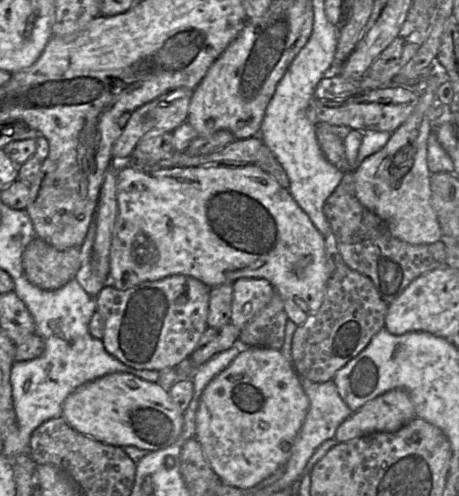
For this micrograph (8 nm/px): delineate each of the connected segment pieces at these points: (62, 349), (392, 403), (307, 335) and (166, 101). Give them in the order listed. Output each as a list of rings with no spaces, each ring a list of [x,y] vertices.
[[[16,275],[15,278],[14,292],[30,312],[35,323],[35,334],[45,343],[41,356],[27,361],[15,361],[10,374],[19,441],[22,443],[21,453],[29,454],[33,431],[45,421],[61,417],[65,399],[79,387],[116,372],[129,373],[155,383],[159,372],[126,366],[105,350],[101,339],[91,336],[89,323],[96,311],[96,300],[75,279],[60,289],[46,291],[32,285],[25,275]]]
[[[393,389],[367,402],[337,429],[338,442],[348,442],[378,432],[396,432],[415,418],[413,403],[405,390]]]
[[[332,232],[325,237],[325,254],[329,278],[324,301],[315,315],[297,327],[291,348],[295,371],[314,383],[332,380],[342,367],[364,350],[384,327],[388,310],[372,281],[345,264]]]
[[[186,87],[175,88],[134,110],[122,129],[122,133],[114,142],[114,159],[118,161],[131,160],[132,151],[141,139],[150,135],[172,132],[175,128],[186,122],[192,95],[193,90],[191,89]]]

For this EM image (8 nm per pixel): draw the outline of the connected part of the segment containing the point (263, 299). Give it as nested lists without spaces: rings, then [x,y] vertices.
[[[240,278],[233,283],[230,323],[240,331],[273,298],[275,289],[262,278]]]

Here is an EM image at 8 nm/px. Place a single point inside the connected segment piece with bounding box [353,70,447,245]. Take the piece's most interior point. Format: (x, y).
(394, 183)

